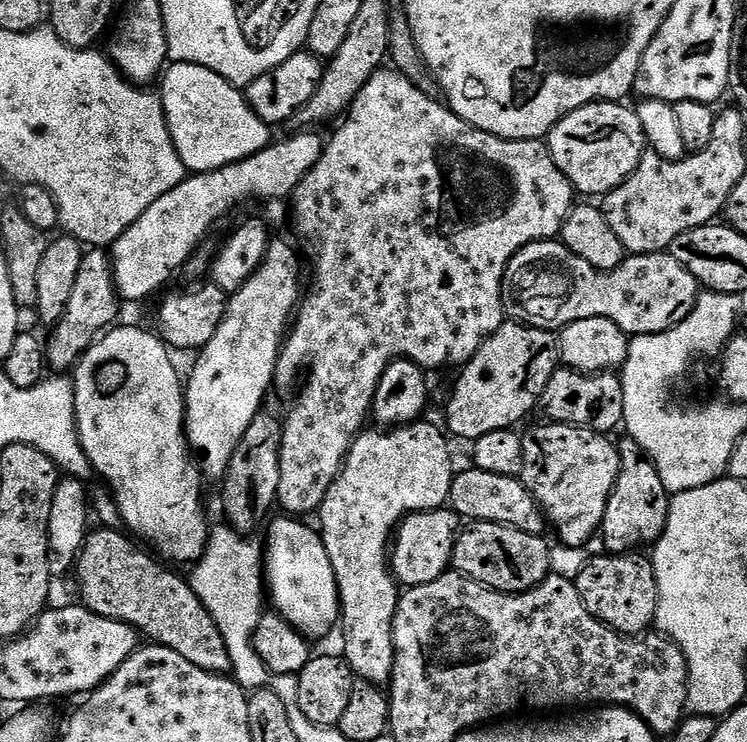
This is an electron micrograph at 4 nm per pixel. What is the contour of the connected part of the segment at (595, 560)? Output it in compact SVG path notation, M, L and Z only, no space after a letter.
M644 554L599 555L591 557L574 581L582 606L621 636L635 638L645 635L655 625L658 610L658 582L651 559L647 555L640 556Z

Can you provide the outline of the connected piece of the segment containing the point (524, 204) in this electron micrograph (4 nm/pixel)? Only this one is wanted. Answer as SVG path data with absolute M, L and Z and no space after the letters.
M398 71L375 72L370 82L362 86L358 98L348 109L340 126L332 140L330 136L325 143L322 158L304 175L290 197L296 232L304 239L308 256L316 267L312 285L309 288L307 285L306 295L298 305L298 315L287 333L276 363L277 385L294 383L296 375L303 368L308 368L308 381L305 382L296 405L284 416L284 433L280 439L282 482L278 482L276 498L279 507L296 518L307 517L307 512L315 513L326 498L330 486L338 478L353 440L365 431L364 419L369 419L376 387L386 366L390 366L395 360L413 360L425 370L444 368L447 364L467 364L484 345L484 341L505 323L502 282L506 266L512 261L514 254L528 244L536 244L540 240L556 240L565 218L572 213L574 207L572 184L564 177L562 170L558 170L544 140L507 140L475 128L473 124L456 115L447 103L426 98L426 94L418 90L418 86L414 86Z

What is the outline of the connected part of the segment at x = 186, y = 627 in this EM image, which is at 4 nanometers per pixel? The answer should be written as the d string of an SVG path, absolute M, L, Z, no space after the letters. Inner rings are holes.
M92 530L87 533L74 567L74 575L80 579L83 607L94 614L128 624L137 633L144 635L145 632L149 641L165 644L202 670L217 674L231 673L230 650L226 650L226 642L222 634L218 634L214 618L210 618L206 606L198 594L194 594L191 583L185 577L183 580L167 572L159 559L151 560L139 548L139 543L131 544L127 540L129 537L120 532Z

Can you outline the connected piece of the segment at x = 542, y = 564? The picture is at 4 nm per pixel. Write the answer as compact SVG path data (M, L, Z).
M472 522L456 537L451 567L461 576L469 576L496 592L529 592L551 573L551 547L546 541L544 536L535 536L505 524Z

